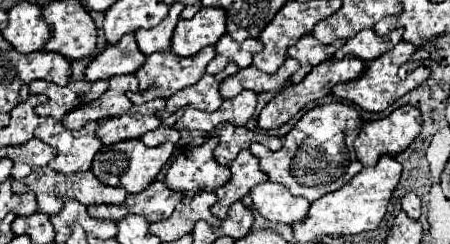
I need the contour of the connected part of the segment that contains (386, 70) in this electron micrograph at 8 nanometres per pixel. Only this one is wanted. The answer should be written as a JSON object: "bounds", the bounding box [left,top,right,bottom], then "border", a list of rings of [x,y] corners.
{"bounds":[331,42,429,112],"border":[[[399,42],[395,48],[391,48],[391,52],[387,52],[387,54],[383,54],[383,56],[375,58],[375,60],[367,66],[367,70],[365,70],[357,80],[351,80],[351,82],[347,82],[347,84],[337,84],[331,94],[337,96],[337,98],[341,98],[341,100],[349,100],[351,104],[355,104],[355,106],[359,106],[359,108],[363,108],[363,110],[367,110],[367,112],[383,112],[383,110],[389,108],[397,98],[401,98],[403,94],[407,94],[407,92],[411,92],[413,88],[421,86],[421,84],[425,82],[425,78],[429,76],[429,62],[423,62],[411,76],[407,76],[407,78],[403,78],[403,80],[397,76],[397,68],[399,68],[403,62],[407,62],[415,50],[417,50],[417,46],[413,46],[413,44],[409,44],[409,42]]]}

